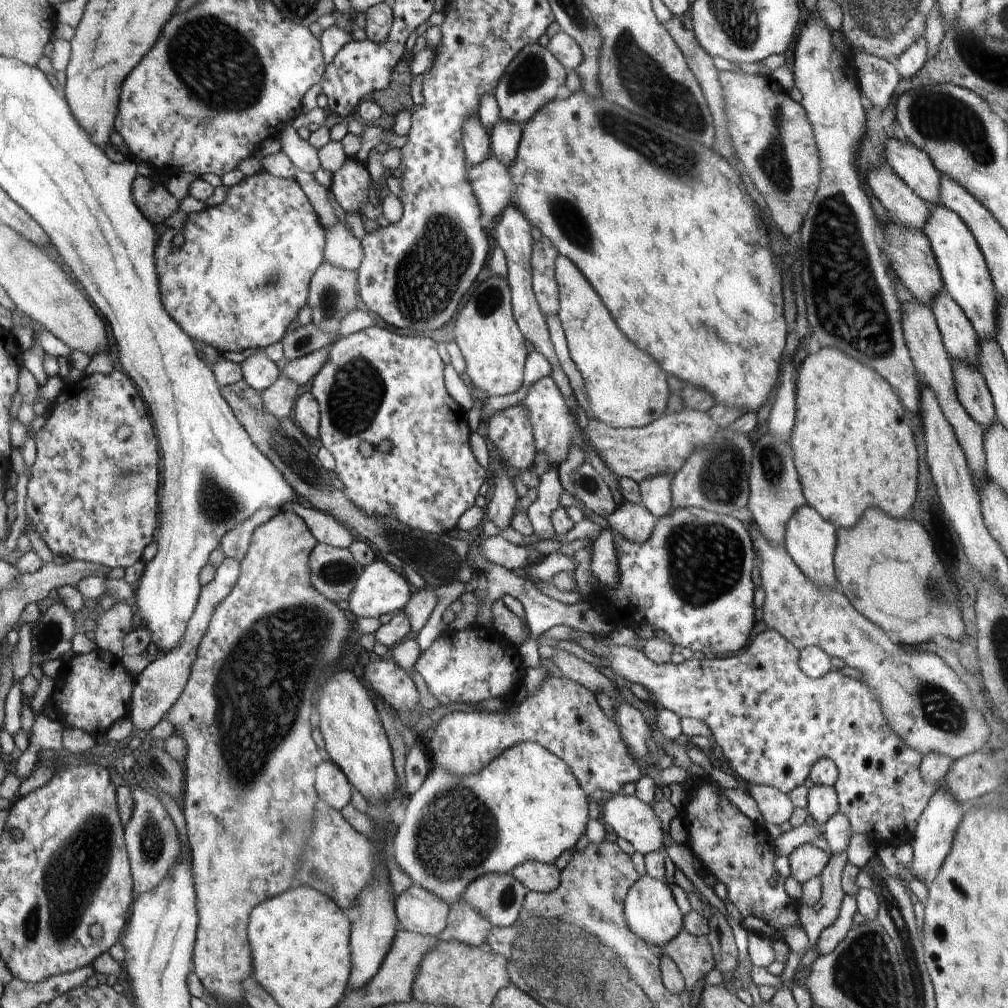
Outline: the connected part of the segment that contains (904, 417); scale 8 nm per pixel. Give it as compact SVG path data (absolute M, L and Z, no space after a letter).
M830 346L808 354L797 372L791 451L807 504L837 528L856 526L866 508L880 508L890 518L904 518L918 496L918 460L910 418L890 385L870 366Z

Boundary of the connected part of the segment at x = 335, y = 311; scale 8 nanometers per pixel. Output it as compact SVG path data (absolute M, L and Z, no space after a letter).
M323 262L312 277L311 294L308 298L308 306L312 311L312 322L328 334L336 334L340 328L342 318L357 309L359 300L358 278L354 271L344 270L338 266L332 266L328 262Z

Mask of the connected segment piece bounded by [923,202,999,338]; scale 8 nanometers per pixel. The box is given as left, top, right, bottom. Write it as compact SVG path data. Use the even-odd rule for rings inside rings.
M938 202L928 206L928 220L924 222L923 233L931 242L936 262L939 263L940 274L943 275L944 289L954 298L954 302L962 308L968 320L972 323L979 338L994 338L996 322L998 322L998 297L992 282L991 271L975 235L970 227L955 211L950 210L945 203Z

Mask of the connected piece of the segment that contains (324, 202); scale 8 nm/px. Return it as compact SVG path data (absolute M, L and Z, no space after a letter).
M298 170L295 181L300 184L304 194L308 196L308 200L314 206L314 210L316 210L316 214L318 214L324 228L330 228L330 226L340 222L336 218L336 212L334 212L330 200L328 200L328 196L330 196L329 190L320 185L314 175L306 174L304 170Z

